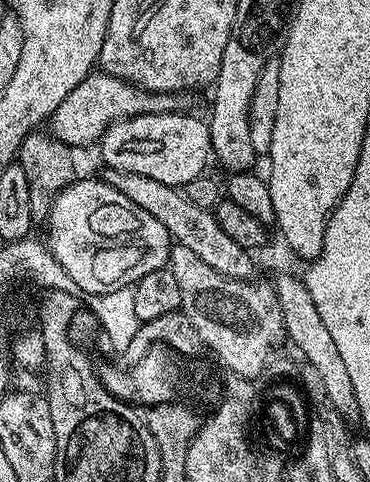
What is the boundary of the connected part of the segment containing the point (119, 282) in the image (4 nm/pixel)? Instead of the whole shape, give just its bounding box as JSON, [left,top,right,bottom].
[45,179,173,294]

